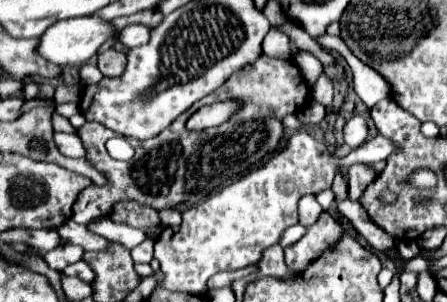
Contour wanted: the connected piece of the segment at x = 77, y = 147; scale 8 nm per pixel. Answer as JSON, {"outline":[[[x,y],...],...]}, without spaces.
{"outline":[[[54,132],[54,142],[56,142],[56,148],[60,150],[60,154],[64,154],[68,158],[84,158],[84,154],[86,154],[86,150],[76,134]]]}

